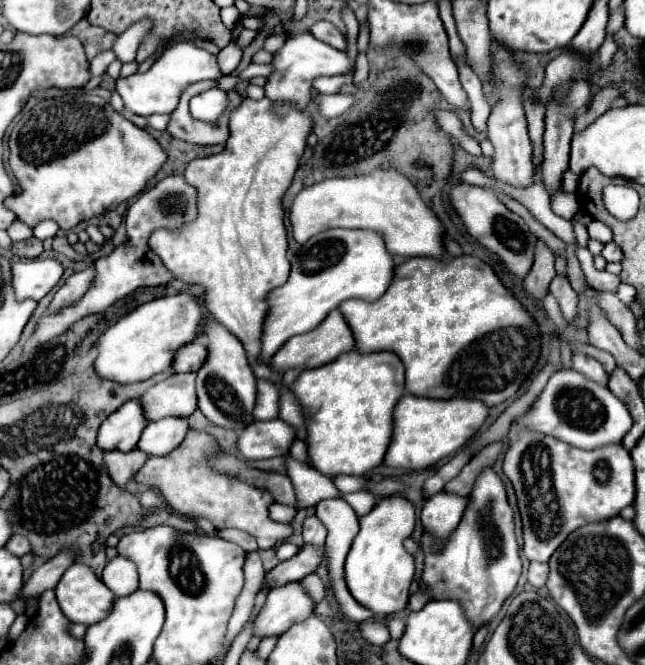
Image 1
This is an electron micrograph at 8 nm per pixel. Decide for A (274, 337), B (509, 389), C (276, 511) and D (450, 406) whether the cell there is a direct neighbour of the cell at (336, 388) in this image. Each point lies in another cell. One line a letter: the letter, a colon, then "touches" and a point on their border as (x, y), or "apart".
A: apart
B: touches (393, 354)
C: apart
D: touches (392, 426)

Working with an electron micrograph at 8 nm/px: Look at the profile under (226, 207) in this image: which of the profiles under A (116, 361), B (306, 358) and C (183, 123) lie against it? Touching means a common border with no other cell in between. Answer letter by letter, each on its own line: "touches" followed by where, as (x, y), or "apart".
A: touches (203, 307)
B: touches (272, 369)
C: touches (229, 136)

